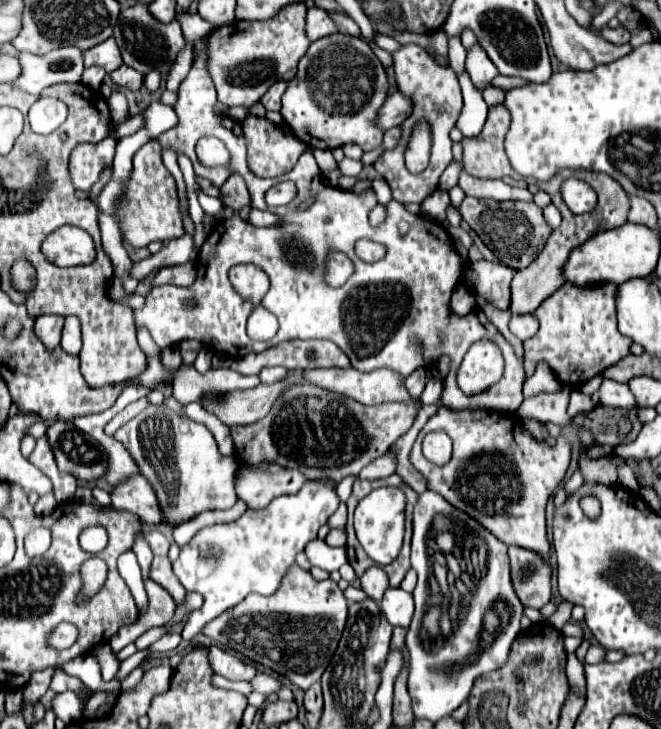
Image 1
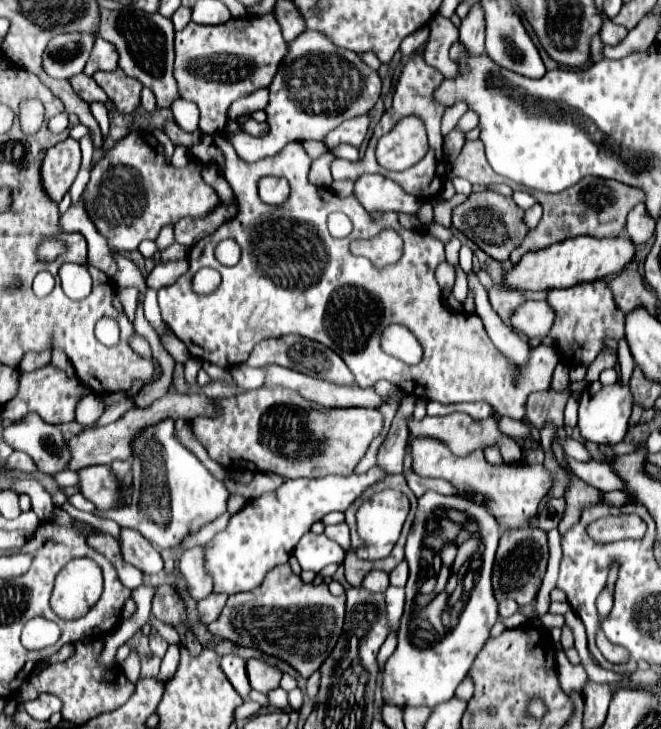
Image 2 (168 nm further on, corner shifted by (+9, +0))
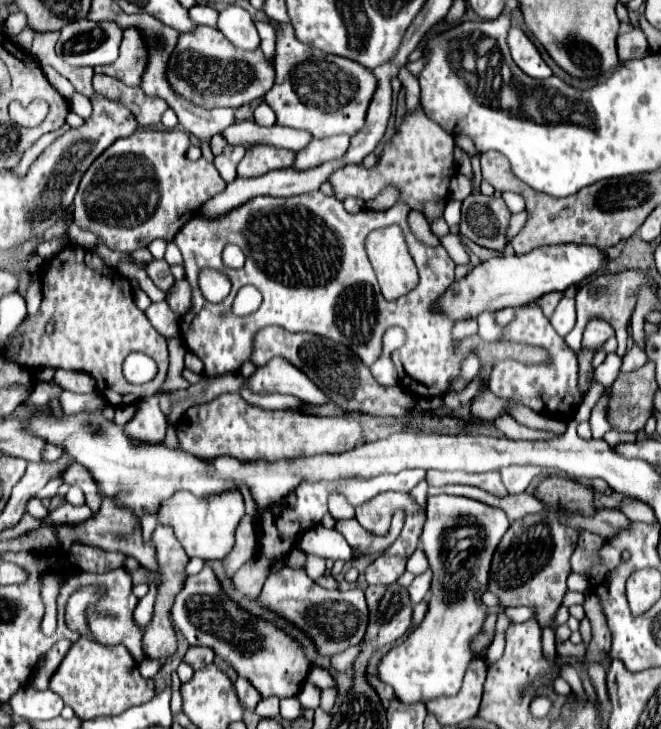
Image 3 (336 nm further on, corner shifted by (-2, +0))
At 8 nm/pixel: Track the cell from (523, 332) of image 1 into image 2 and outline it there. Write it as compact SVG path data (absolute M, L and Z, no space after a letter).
M525 301L511 317L511 327L527 337L545 337L553 323L553 311L545 301Z

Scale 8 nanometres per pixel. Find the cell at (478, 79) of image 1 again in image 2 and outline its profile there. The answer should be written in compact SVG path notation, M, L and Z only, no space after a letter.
M475 3L469 11L469 15L461 21L459 27L459 41L465 45L465 49L471 55L481 55L485 51L485 23L483 23L483 11L481 5Z

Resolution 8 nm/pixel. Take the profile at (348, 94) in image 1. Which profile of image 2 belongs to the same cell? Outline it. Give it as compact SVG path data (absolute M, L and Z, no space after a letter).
M305 31L289 43L289 55L279 65L279 71L269 85L269 105L265 107L269 121L269 135L253 137L241 131L225 133L243 161L259 161L273 157L287 143L293 141L323 141L329 131L345 119L369 113L381 95L381 77L375 69L365 65L361 57L349 49L335 49L333 41L317 31Z

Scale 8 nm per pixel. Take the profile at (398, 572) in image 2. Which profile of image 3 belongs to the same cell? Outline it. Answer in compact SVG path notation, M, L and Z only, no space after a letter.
M418 547L414 553L412 553L412 557L408 559L408 567L406 567L408 571L412 571L414 575L420 575L420 573L424 573L426 569L428 569L428 559L424 557L424 551Z

